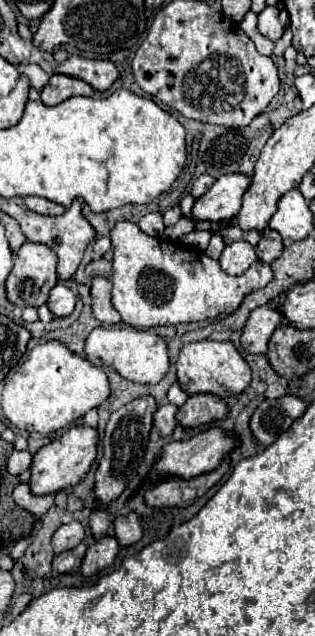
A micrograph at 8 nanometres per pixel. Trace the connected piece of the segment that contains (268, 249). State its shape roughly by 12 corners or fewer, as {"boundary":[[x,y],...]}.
{"boundary":[[265,228],[257,244],[259,260],[271,264],[283,252],[279,232]]}

